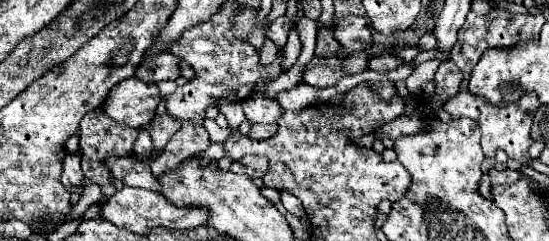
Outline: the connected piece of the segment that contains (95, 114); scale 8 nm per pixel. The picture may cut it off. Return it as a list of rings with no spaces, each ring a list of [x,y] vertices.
[[[91,111],[83,117],[81,125],[79,125],[79,151],[81,151],[81,169],[85,173],[85,177],[101,187],[103,197],[111,197],[111,193],[115,193],[113,181],[111,181],[111,171],[105,167],[105,159],[117,155],[129,155],[133,149],[133,143],[137,139],[139,131],[131,129],[129,125],[119,125],[117,121],[111,121],[103,111]]]

